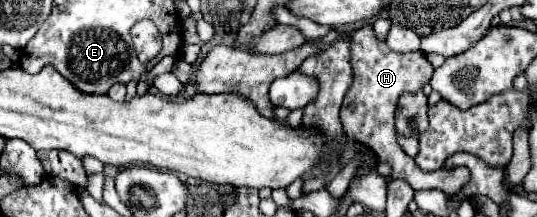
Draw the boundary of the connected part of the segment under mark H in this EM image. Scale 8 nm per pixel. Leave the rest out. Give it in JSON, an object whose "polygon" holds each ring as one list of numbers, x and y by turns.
{"polygon":[[364,24,362,28,354,30,350,34,352,38,352,72,354,72,354,82,348,88,344,96,344,104,340,110,340,120,344,126,346,136,356,138,360,142,366,142,366,146,378,156,380,162,386,162,392,170,390,178,400,178,406,180,414,190,442,190,450,198,458,196,462,188,470,180,470,172,466,166,460,166,458,170,450,170,446,166,432,170,432,172,422,172,422,168,414,162,412,156,408,156,402,146,398,144,398,136,394,130,394,110,396,102,402,94,406,92,420,92,428,82,434,72,432,64,426,60,422,50,414,52,394,52,386,46,384,40,378,40,374,34,372,24]]}

